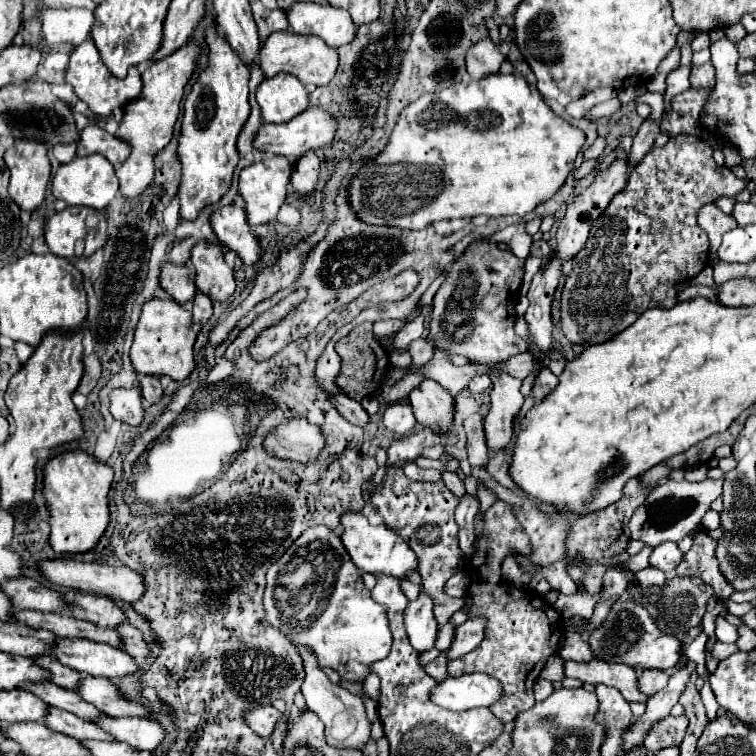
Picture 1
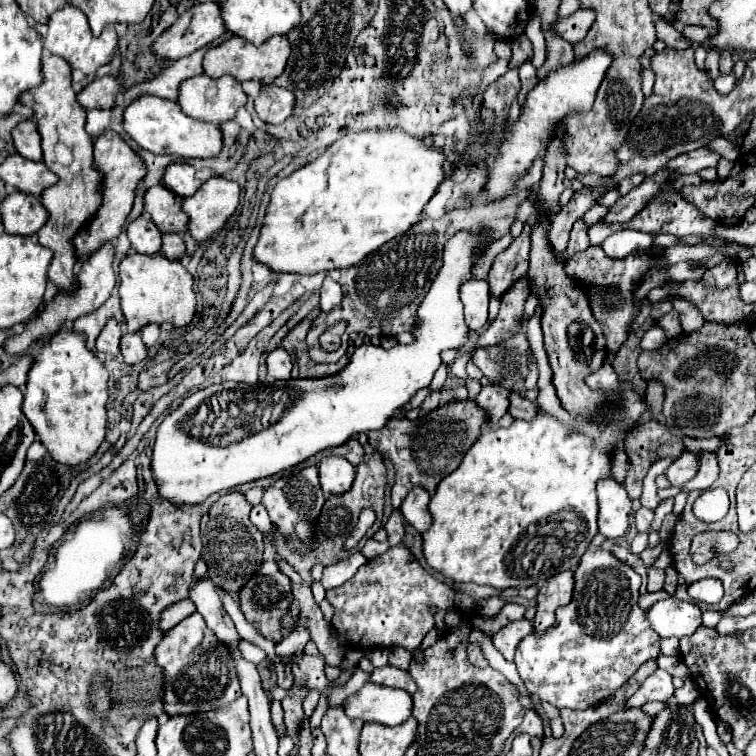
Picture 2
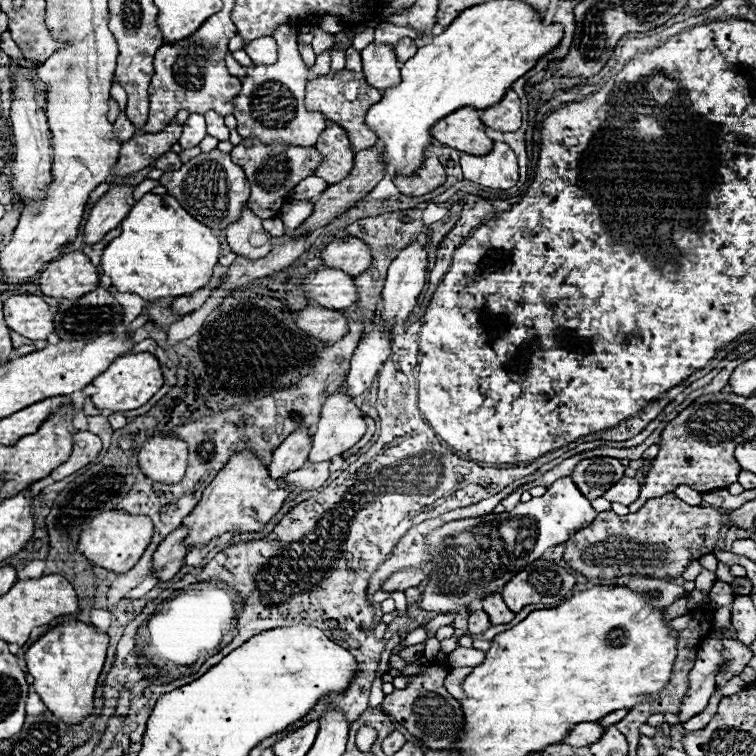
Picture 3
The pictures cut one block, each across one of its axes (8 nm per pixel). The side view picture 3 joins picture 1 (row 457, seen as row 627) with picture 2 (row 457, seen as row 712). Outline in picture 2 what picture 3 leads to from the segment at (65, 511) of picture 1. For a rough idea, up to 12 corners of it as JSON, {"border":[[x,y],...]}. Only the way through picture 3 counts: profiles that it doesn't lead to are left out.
{"border":[[82,332],[34,354],[22,410],[56,462],[106,436],[108,370]]}

